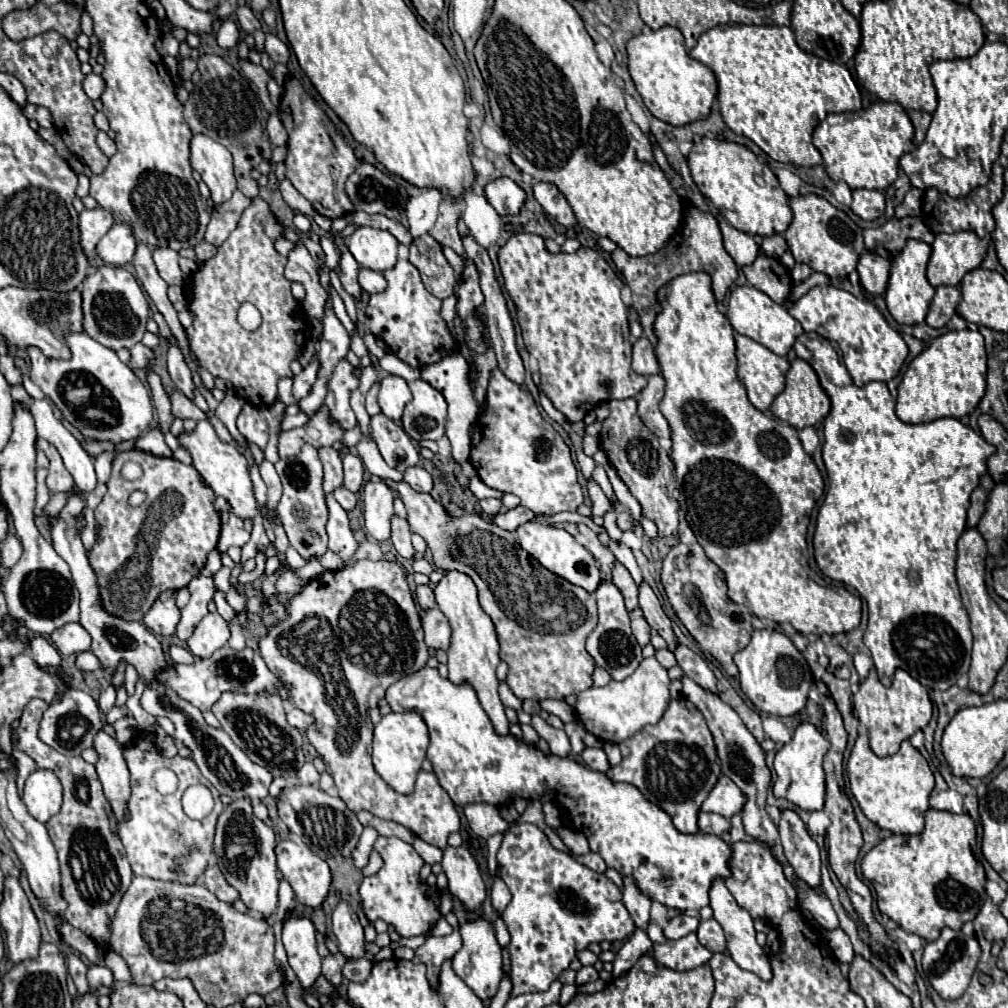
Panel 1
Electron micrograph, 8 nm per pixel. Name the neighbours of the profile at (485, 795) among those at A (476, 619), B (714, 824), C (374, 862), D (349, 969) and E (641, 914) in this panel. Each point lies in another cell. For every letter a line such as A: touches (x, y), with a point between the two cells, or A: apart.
A: touches (480, 703)
B: touches (712, 833)
C: apart
D: apart
E: touches (638, 888)

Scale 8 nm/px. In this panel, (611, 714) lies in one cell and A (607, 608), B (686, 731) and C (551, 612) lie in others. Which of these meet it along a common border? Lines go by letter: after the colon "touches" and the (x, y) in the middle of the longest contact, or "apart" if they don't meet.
A: touches (628, 675)
B: touches (648, 724)
C: touches (585, 689)

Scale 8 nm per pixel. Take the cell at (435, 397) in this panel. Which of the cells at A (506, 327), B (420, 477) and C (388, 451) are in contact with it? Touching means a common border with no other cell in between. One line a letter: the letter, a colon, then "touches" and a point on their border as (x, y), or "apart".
A: apart
B: apart
C: touches (408, 434)

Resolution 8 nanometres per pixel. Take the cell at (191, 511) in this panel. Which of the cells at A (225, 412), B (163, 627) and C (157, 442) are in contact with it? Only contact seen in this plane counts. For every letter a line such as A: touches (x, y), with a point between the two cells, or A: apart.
A: apart
B: touches (156, 598)
C: touches (152, 453)

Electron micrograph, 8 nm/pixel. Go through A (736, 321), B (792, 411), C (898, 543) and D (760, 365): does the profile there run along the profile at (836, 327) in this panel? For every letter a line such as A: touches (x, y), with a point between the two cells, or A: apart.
A: touches (796, 319)
B: apart
C: touches (843, 361)
D: apart

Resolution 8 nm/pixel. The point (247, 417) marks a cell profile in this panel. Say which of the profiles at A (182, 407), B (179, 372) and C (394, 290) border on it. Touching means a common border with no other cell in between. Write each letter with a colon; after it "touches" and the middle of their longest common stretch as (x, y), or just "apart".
A: apart
B: apart
C: apart

